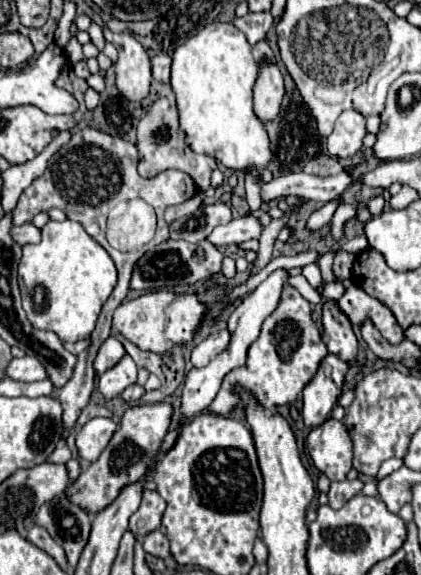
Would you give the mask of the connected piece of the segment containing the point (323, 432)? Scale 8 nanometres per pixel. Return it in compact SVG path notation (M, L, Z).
M329 418L321 426L313 428L307 436L307 450L315 468L329 480L345 480L351 470L353 450L349 428L343 422Z

